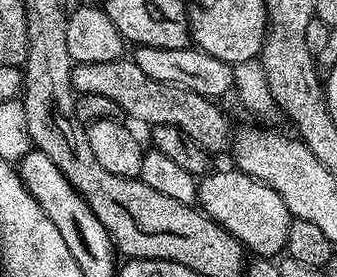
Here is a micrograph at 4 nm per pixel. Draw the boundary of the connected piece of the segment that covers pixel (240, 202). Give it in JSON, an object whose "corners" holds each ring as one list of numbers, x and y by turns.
{"corners":[[238,170,230,171,212,171,198,181,198,207,216,220,226,232,232,232,248,253,255,252,251,254,259,258,278,257,287,247,289,226,293,219,281,194,249,174]]}

